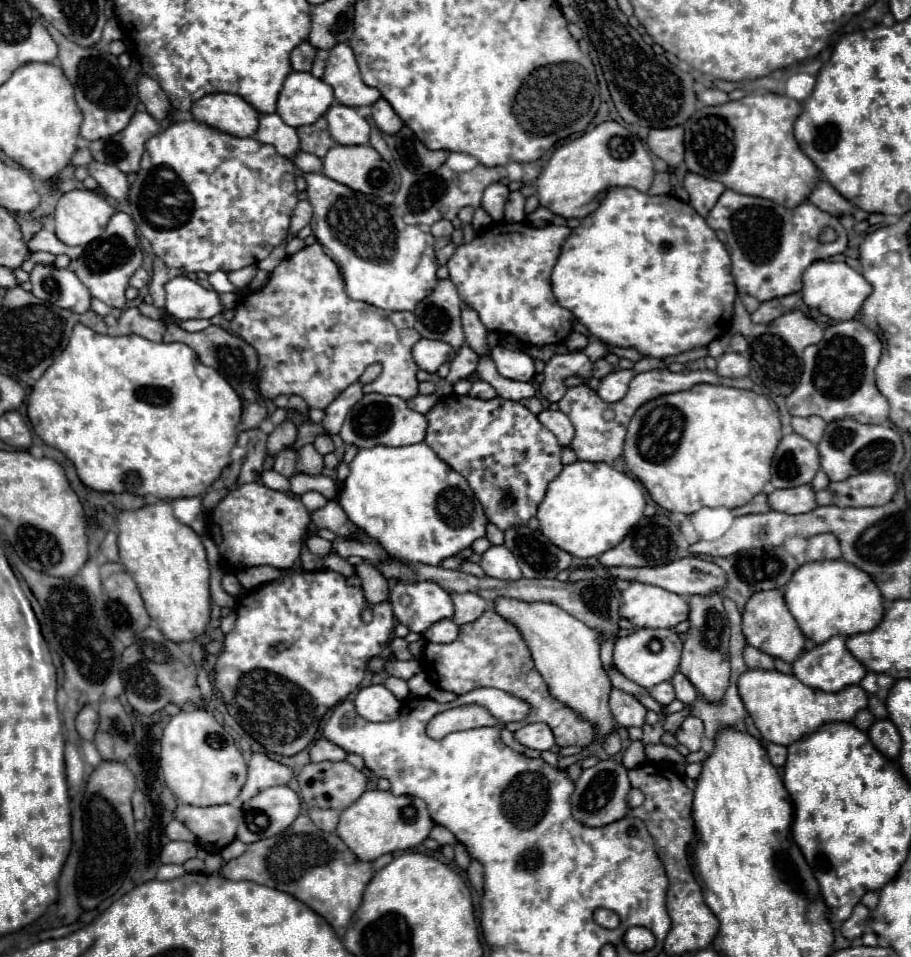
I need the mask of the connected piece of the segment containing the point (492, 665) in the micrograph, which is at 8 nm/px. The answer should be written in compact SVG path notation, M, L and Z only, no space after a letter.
M487 610L483 614L483 618L471 622L467 626L461 626L459 638L455 642L425 644L421 664L423 664L423 672L427 674L427 678L437 688L453 692L457 696L467 694L479 686L487 686L487 688L499 688L515 698L521 698L523 702L529 702L531 712L527 714L525 720L505 724L505 728L511 732L515 732L519 726L525 726L531 722L545 722L551 728L557 746L585 748L595 738L595 732L587 722L579 720L575 716L575 712L571 712L567 706L563 706L549 694L543 678L535 670L531 650L523 638L523 634L519 632L519 628L513 622L505 620L495 610Z

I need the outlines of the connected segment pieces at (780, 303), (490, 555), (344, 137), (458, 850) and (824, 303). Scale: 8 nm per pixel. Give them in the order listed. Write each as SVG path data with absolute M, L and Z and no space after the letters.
M789 294L789 296L783 296L783 298L773 298L773 300L767 300L763 302L753 314L751 314L751 320L755 324L767 324L767 322L773 322L775 318L791 312L797 304L797 300L801 298L801 294Z
M491 546L483 554L481 568L491 578L499 578L499 580L519 580L521 578L521 568L517 564L517 558L505 546Z
M333 104L327 114L327 124L331 138L341 146L367 144L370 138L370 125L366 118L359 115L356 108L343 104Z
M457 844L455 846L455 862L457 862L457 866L461 870L467 870L469 864L471 864L471 858L469 858L469 854L467 854L467 850L465 850L463 844Z
M813 262L803 274L803 302L809 308L817 308L821 314L833 320L853 320L861 310L865 298L871 294L871 284L845 262Z

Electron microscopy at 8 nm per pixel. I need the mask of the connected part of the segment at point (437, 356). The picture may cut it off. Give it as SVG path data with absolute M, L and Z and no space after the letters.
M421 338L413 346L413 358L415 358L417 366L421 370L427 370L429 374L435 374L439 370L439 366L443 362L451 360L453 356L455 356L455 350L451 350L451 346L447 346L447 342L439 342L439 340Z

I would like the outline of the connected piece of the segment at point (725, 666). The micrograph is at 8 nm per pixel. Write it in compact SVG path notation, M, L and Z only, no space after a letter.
M717 592L707 596L689 596L689 630L683 642L679 672L691 680L701 696L709 702L719 702L729 686L729 622L723 608L723 598Z

